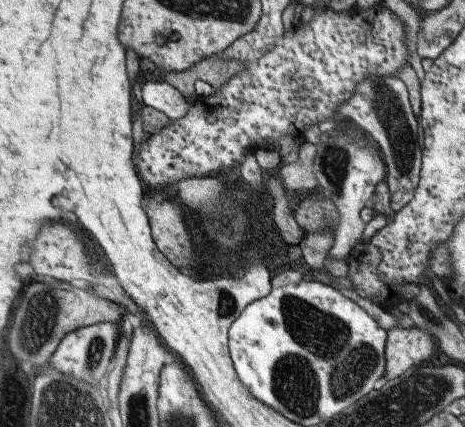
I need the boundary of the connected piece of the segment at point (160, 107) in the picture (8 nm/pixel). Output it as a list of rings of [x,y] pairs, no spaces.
[[[148,81],[142,90],[144,105],[164,113],[170,120],[181,119],[191,107],[186,97],[166,81]]]

